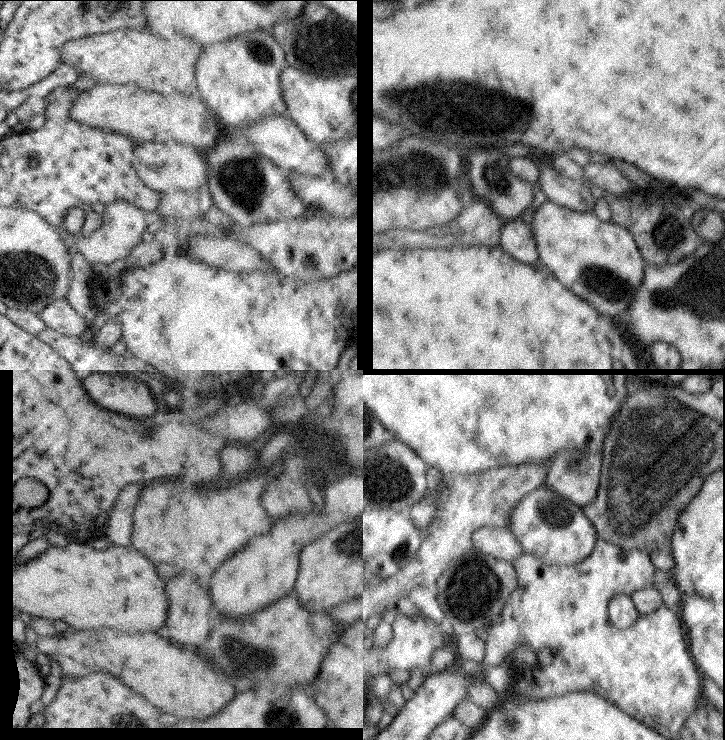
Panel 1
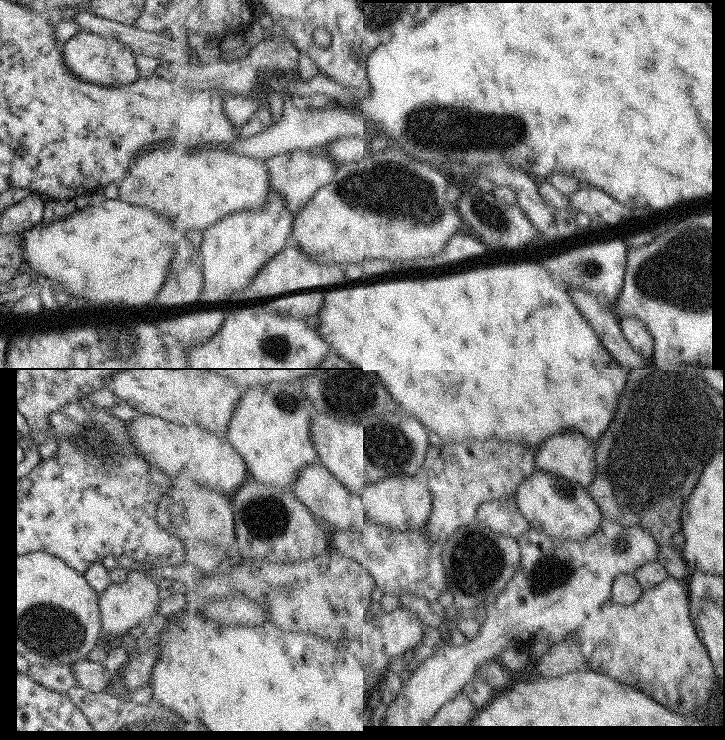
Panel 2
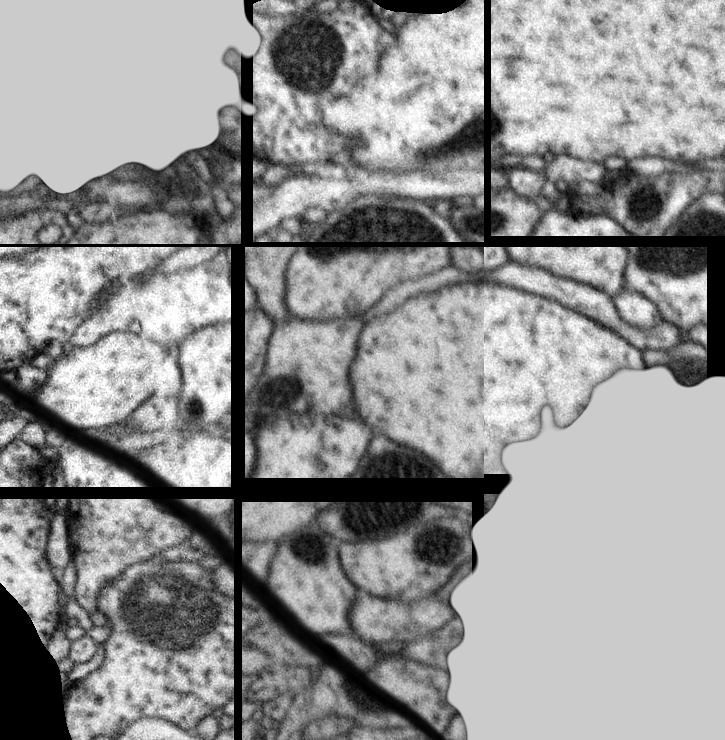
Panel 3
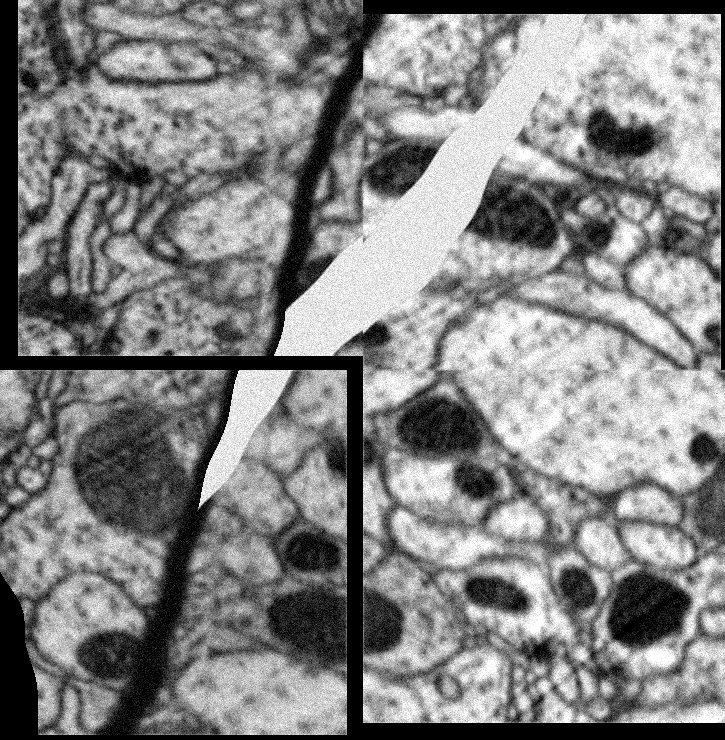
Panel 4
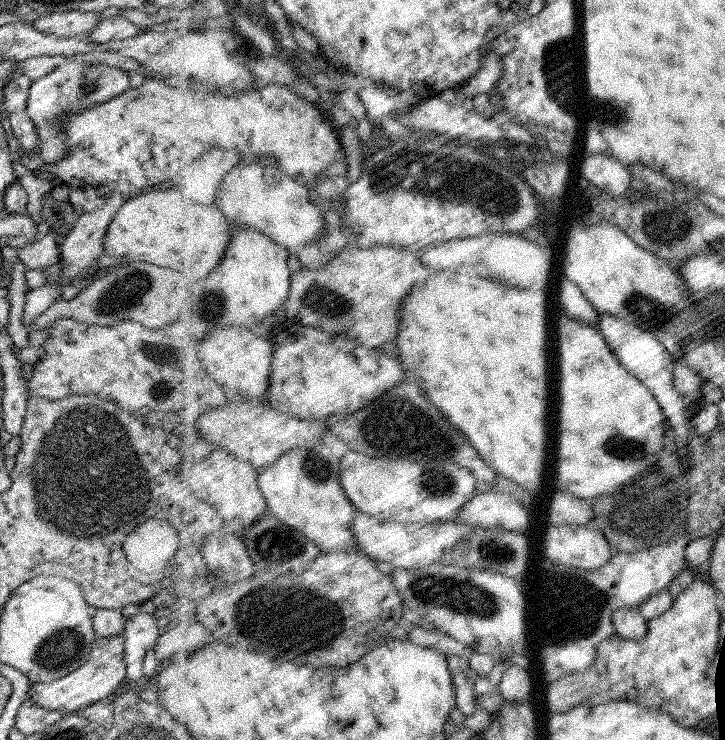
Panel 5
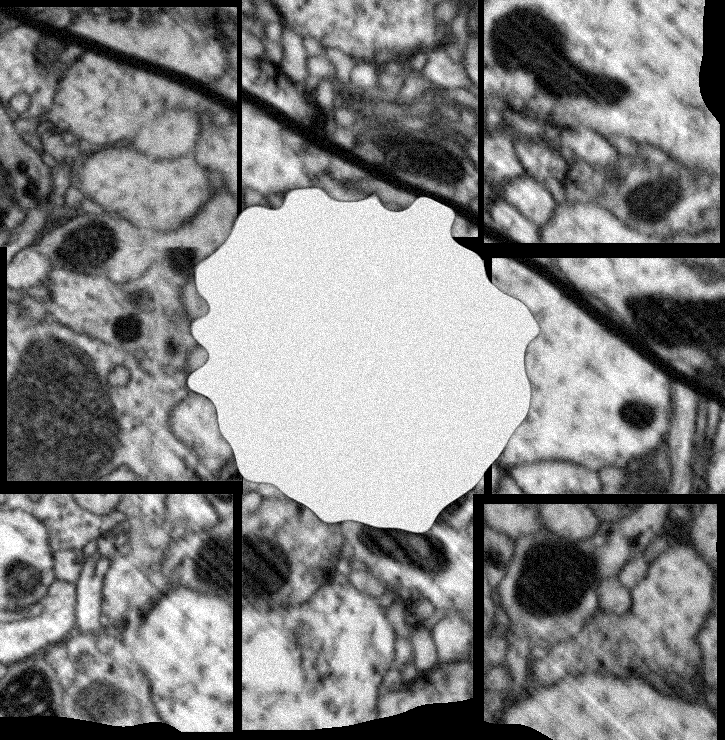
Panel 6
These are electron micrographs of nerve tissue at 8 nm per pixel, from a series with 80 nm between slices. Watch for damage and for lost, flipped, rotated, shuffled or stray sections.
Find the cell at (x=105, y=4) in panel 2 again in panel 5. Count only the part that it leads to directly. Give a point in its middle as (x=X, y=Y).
(x=71, y=23)

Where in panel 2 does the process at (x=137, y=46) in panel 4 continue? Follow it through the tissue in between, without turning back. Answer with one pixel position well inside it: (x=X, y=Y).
(x=93, y=57)

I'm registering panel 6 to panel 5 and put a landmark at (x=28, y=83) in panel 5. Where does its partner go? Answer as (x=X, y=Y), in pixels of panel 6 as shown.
(x=0, y=28)

